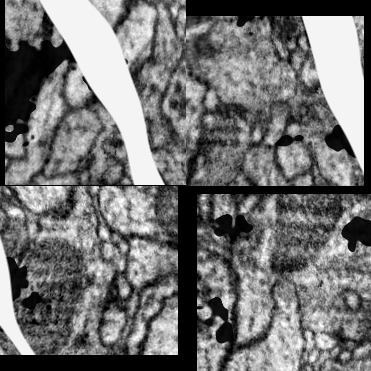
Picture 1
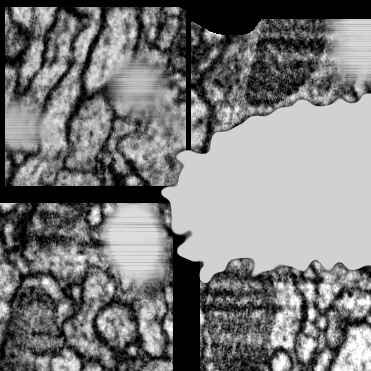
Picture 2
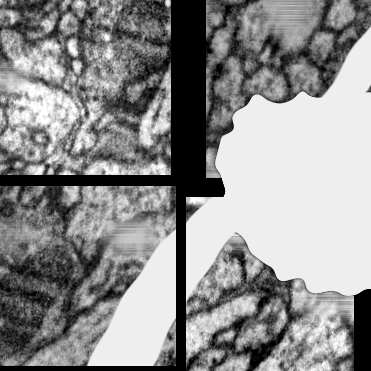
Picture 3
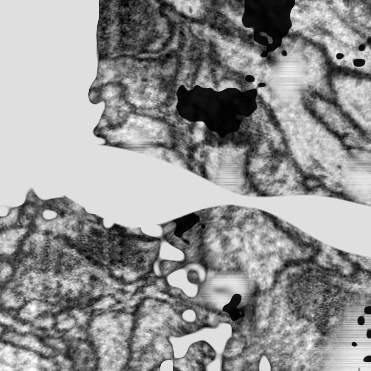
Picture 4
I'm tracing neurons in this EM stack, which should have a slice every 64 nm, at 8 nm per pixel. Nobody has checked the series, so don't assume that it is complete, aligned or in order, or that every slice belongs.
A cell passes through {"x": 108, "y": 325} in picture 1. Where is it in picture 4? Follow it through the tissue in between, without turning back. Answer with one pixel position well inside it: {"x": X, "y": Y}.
{"x": 31, "y": 310}

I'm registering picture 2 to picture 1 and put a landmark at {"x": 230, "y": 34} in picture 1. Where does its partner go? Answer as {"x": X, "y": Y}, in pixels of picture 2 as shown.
{"x": 45, "y": 219}

